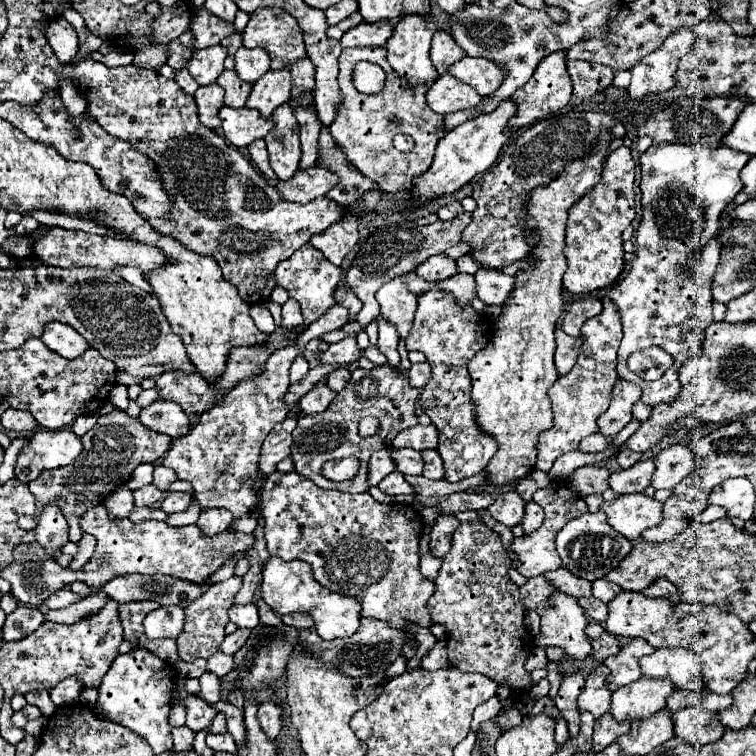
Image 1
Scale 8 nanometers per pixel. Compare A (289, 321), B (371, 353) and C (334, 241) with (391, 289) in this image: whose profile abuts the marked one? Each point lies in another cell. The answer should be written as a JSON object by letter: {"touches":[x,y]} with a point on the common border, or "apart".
{"A":"apart","B":"apart","C":"apart"}

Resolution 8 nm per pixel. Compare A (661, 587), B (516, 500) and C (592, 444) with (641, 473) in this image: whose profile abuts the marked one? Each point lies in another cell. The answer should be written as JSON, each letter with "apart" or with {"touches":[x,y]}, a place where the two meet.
{"A":"apart","B":"apart","C":"apart"}

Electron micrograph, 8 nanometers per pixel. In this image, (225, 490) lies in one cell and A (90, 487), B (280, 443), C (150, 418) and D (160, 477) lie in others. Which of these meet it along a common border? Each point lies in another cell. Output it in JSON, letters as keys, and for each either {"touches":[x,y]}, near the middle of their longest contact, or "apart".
{"A":{"touches":[167,450]},"B":{"touches":[263,442]},"C":{"touches":[182,435]},"D":{"touches":[169,467]}}

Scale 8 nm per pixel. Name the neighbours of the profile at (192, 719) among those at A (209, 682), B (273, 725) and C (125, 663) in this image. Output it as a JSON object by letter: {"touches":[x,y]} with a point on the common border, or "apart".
{"A":{"touches":[203,700]},"B":"apart","C":{"touches":[173,691]}}

